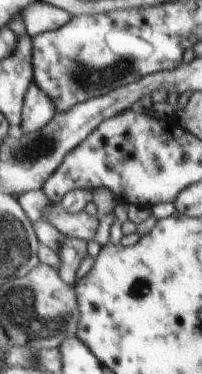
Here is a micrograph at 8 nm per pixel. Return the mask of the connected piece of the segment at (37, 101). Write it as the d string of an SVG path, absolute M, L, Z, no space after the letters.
M32 81L23 98L22 120L18 132L41 130L55 116L55 102Z

